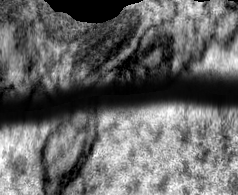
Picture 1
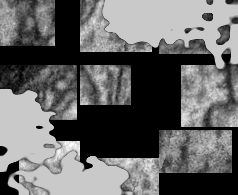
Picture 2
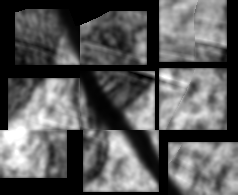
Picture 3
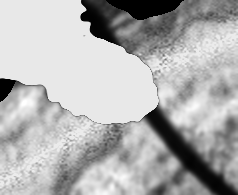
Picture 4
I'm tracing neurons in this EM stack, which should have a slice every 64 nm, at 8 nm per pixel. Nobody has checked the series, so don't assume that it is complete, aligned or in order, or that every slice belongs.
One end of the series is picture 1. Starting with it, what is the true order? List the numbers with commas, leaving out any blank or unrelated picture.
1, 2, 4, 3

